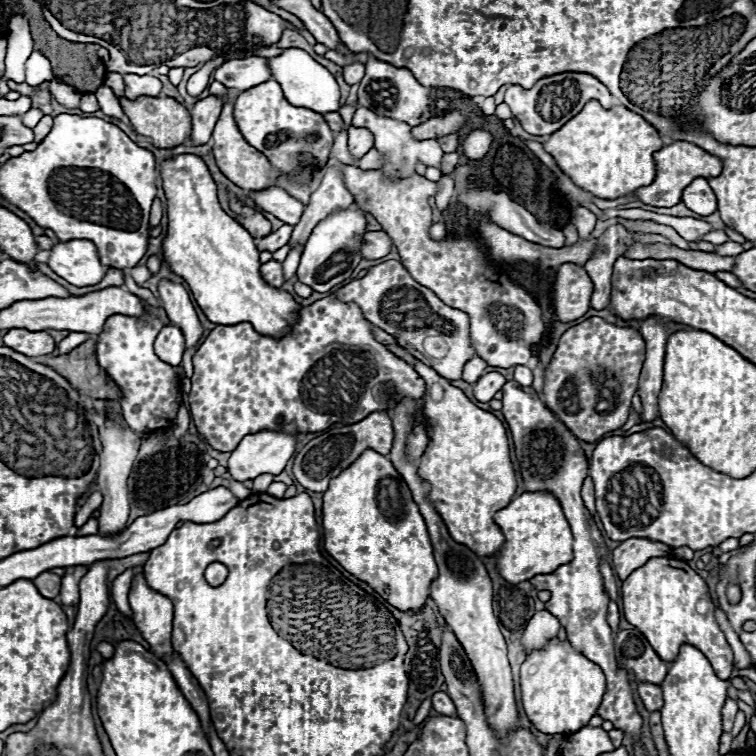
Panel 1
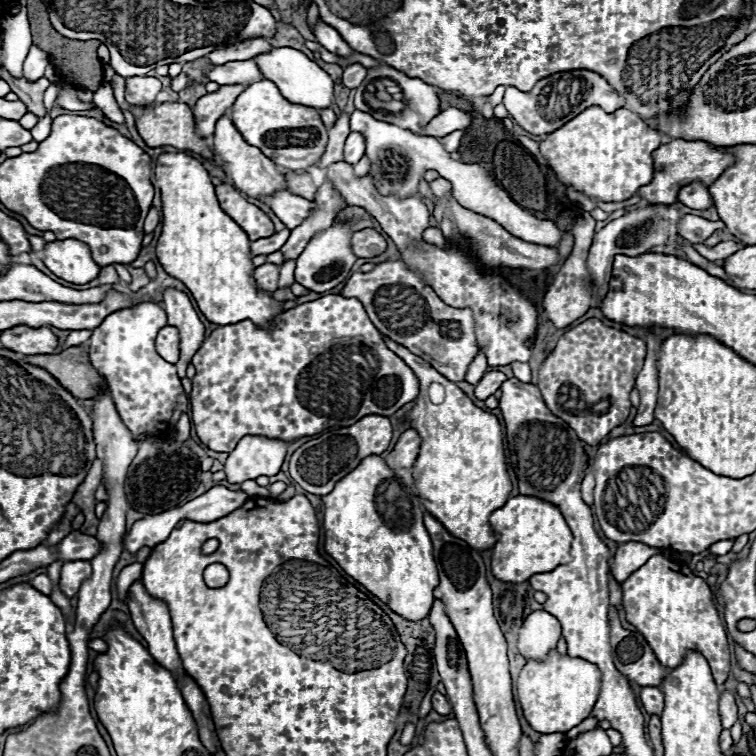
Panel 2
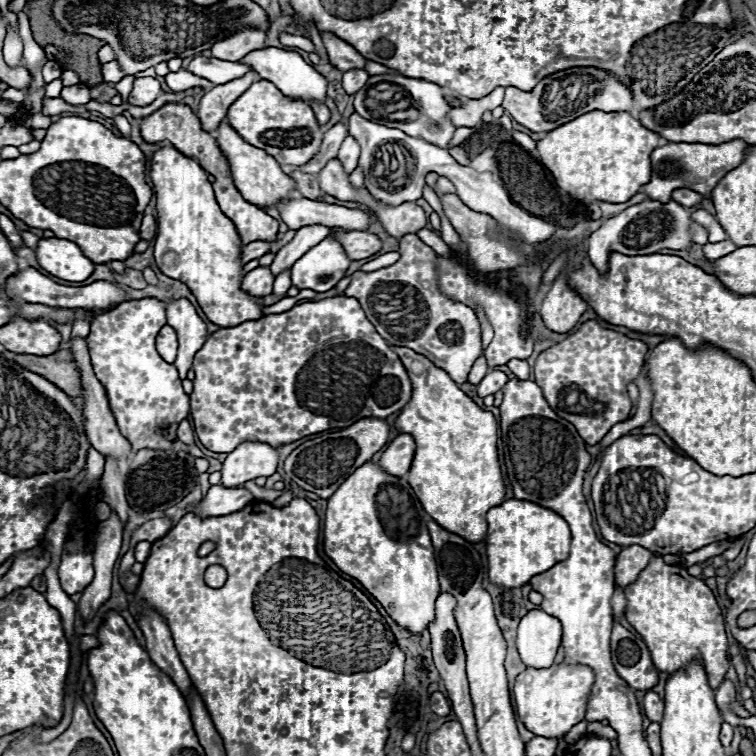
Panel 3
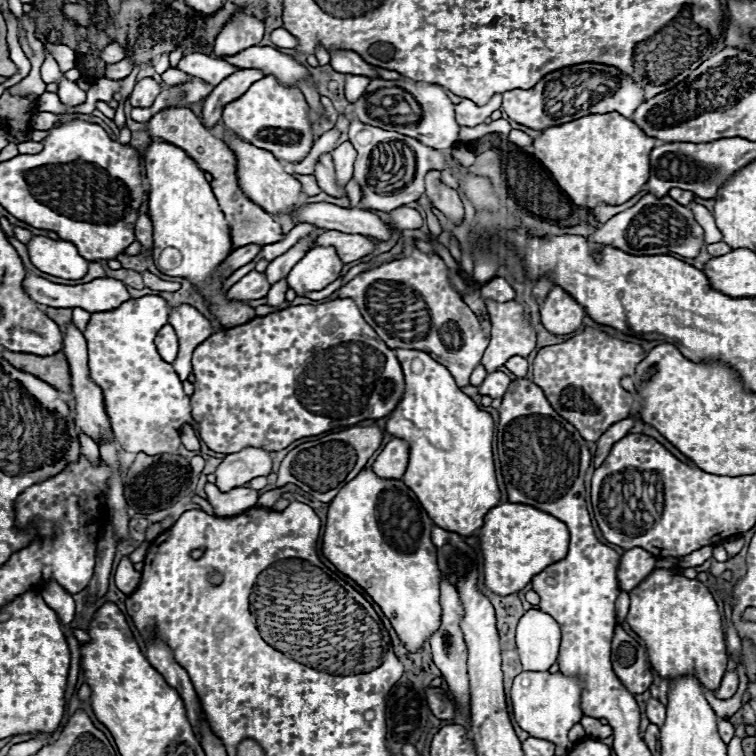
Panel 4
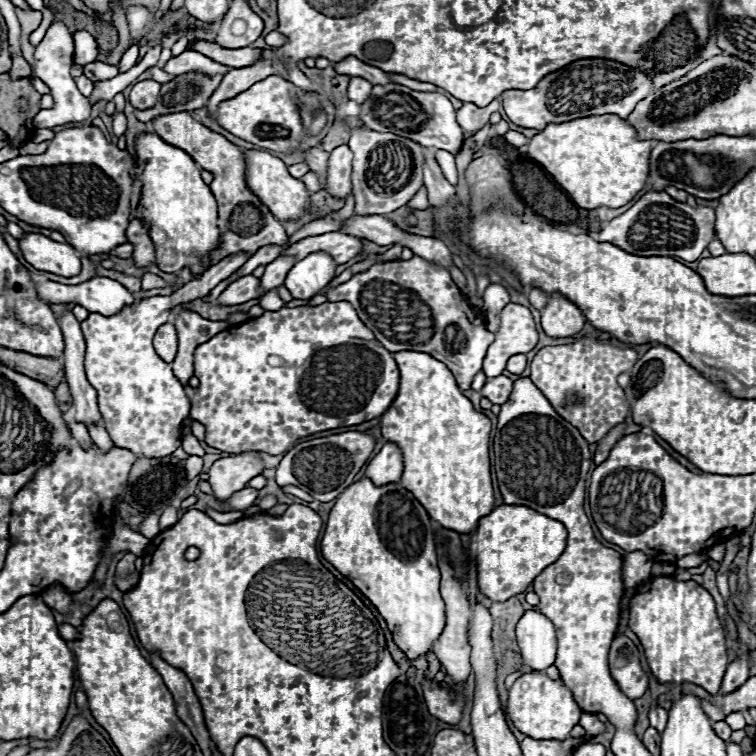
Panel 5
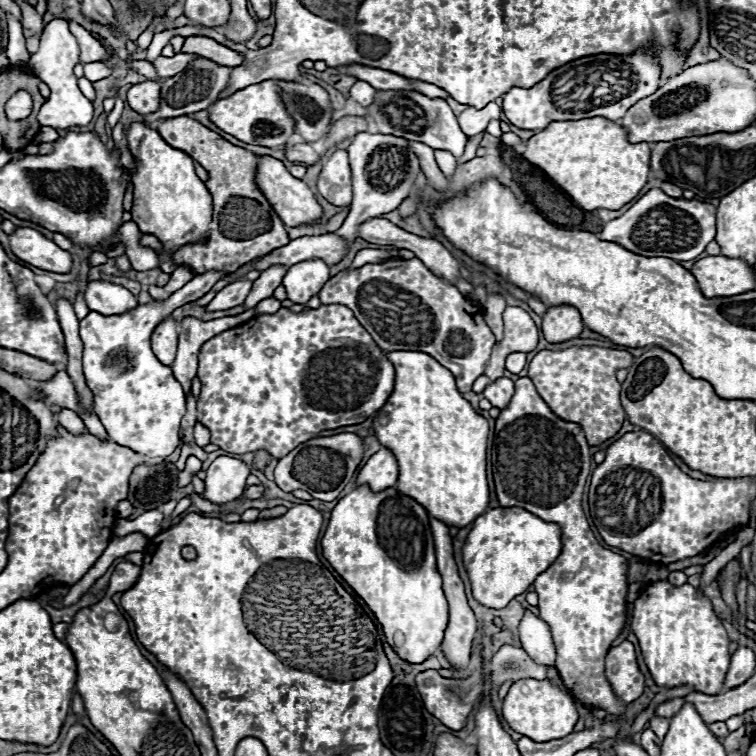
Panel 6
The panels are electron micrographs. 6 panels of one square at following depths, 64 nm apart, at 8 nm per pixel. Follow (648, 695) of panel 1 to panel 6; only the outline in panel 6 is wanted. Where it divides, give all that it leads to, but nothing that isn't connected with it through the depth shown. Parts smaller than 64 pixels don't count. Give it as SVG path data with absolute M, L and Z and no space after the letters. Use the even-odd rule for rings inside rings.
M652 716L650 718L650 728L656 732L658 738L664 738L666 732L668 732L668 718L662 718L662 716Z

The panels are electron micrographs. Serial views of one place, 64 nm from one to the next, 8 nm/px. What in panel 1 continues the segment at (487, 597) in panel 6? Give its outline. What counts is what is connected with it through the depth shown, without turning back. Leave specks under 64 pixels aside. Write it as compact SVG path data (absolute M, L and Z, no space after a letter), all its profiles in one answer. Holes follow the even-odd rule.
M524 492L506 508L494 514L506 542L496 556L500 576L512 584L526 582L538 574L552 574L556 568L572 560L572 532L558 498L550 492Z

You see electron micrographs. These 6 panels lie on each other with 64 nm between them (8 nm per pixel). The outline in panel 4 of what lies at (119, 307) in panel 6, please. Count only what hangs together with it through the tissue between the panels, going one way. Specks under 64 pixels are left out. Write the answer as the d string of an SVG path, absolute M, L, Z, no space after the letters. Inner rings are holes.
M26 274L24 278L24 292L28 292L28 296L32 296L32 300L36 300L38 304L44 306L52 306L52 308L82 308L88 312L108 312L118 308L122 302L130 300L130 294L126 290L126 286L120 280L114 278L96 278L88 284L78 284L78 286L66 286L66 284L56 284L50 282L42 276L34 276L34 274Z

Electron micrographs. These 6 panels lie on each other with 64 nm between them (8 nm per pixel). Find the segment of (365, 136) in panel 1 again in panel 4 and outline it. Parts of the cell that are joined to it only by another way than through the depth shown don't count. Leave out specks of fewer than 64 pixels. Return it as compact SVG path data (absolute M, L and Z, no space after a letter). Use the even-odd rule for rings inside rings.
M342 142L342 144L332 152L332 158L334 158L334 166L336 166L336 178L338 178L338 182L344 186L344 184L352 178L354 160L356 160L356 150L352 148L350 142Z

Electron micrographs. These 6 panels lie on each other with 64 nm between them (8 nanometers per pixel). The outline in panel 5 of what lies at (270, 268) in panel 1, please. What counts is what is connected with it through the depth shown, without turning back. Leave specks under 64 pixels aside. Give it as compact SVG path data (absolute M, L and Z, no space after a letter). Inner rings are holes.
M248 274L248 276L242 276L238 278L236 282L232 282L218 298L218 306L234 306L234 304L244 304L248 300L254 300L254 298L260 298L262 292L260 292L260 278Z

